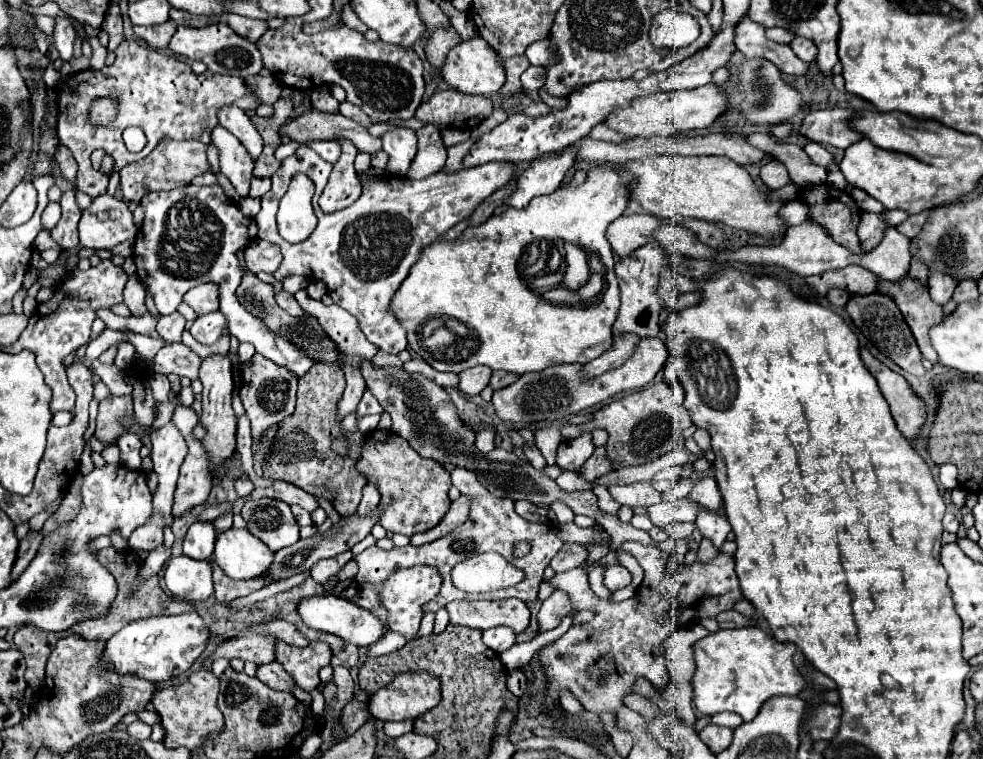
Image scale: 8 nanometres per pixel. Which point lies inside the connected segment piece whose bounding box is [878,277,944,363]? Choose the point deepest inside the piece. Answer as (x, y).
(921, 313)

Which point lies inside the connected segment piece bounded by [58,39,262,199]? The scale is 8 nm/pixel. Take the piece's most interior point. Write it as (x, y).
(161, 94)

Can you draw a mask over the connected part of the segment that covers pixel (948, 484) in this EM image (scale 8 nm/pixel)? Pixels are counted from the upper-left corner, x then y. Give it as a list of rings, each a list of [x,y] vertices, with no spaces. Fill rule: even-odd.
[[[946,463],[946,465],[940,465],[940,483],[946,487],[946,489],[954,489],[958,487],[958,479],[956,479],[956,467]]]

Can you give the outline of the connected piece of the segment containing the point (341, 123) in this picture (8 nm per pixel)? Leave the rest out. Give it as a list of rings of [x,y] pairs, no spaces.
[[[310,109],[298,119],[282,125],[282,131],[288,139],[294,139],[298,143],[330,141],[336,137],[344,137],[350,139],[364,153],[376,153],[382,149],[382,141],[378,137],[372,137],[366,127],[344,115],[320,113],[316,109]]]

